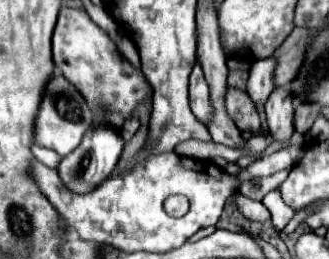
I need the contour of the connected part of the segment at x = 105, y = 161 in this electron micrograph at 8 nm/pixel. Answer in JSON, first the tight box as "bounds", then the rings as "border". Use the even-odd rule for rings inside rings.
{"bounds":[57,123,123,193],"border":[[[101,123],[93,125],[89,129],[89,135],[85,135],[85,139],[81,141],[81,145],[73,153],[69,153],[69,157],[63,157],[63,161],[57,167],[57,173],[69,191],[89,193],[113,173],[121,157],[121,151],[123,151],[123,139],[119,137],[115,129],[111,129],[109,125],[101,125]]]}

